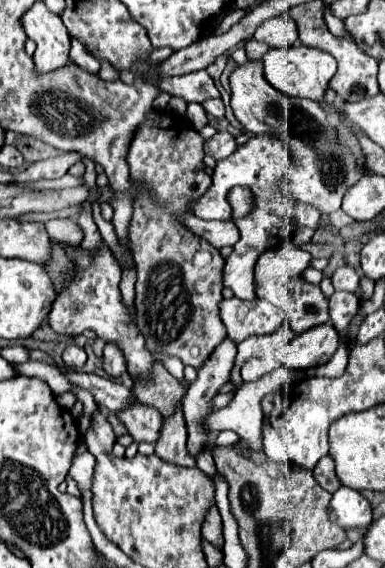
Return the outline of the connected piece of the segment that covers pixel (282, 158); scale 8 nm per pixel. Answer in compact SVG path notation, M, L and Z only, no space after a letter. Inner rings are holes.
M253 135L245 145L239 145L229 157L217 161L213 169L213 183L207 193L193 203L193 215L199 219L219 219L233 221L241 233L241 239L233 253L225 259L223 269L223 287L229 287L239 299L253 299L253 269L257 257L273 247L279 247L285 233L293 235L301 227L311 227L313 231L319 227L321 213L313 207L303 207L295 201L289 201L281 195L281 179L287 169L293 165L293 157L283 141L273 135ZM233 187L247 187L253 193L253 209L245 217L233 219L233 209L227 201L227 195Z

